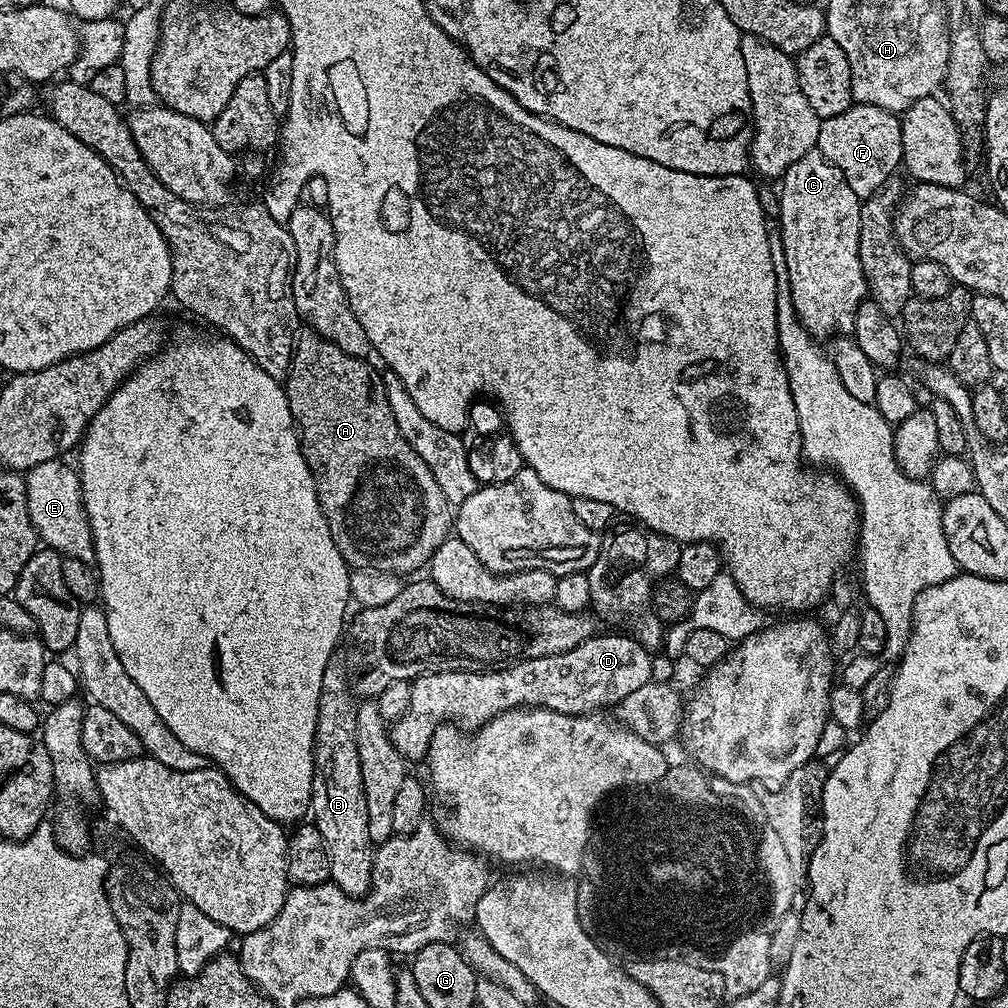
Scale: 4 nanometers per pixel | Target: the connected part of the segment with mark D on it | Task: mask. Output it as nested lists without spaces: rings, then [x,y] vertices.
[[[597,634],[589,638],[586,642],[582,642],[578,646],[574,646],[572,650],[566,650],[562,654],[550,654],[542,658],[530,658],[529,660],[517,660],[515,664],[508,665],[507,668],[493,668],[490,672],[426,672],[422,676],[416,677],[411,681],[408,692],[408,709],[400,716],[400,721],[396,725],[392,724],[390,728],[392,744],[404,757],[405,761],[412,762],[425,755],[427,746],[432,740],[434,730],[440,727],[445,722],[455,722],[461,729],[475,730],[481,724],[485,724],[487,720],[493,720],[498,714],[509,712],[511,708],[522,708],[531,706],[534,708],[553,708],[555,712],[562,714],[570,714],[571,716],[583,716],[585,714],[595,713],[597,710],[608,710],[613,706],[620,704],[622,698],[627,698],[629,694],[634,694],[634,690],[640,689],[641,686],[646,686],[652,679],[652,658],[653,653],[649,649],[640,645],[639,640],[633,638],[631,635],[624,634],[625,636],[603,636]]]

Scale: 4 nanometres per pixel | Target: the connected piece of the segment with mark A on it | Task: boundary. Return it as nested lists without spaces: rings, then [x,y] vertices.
[[[304,330],[297,335],[296,345],[292,348],[292,361],[288,371],[286,381],[286,391],[292,417],[296,420],[296,427],[300,433],[300,452],[306,458],[306,466],[310,466],[310,474],[316,483],[316,493],[322,514],[326,518],[326,526],[330,526],[330,538],[334,538],[334,546],[342,554],[342,558],[352,568],[378,568],[387,572],[405,574],[412,572],[415,568],[423,569],[427,565],[428,559],[438,550],[438,546],[443,540],[449,539],[450,529],[454,524],[454,512],[450,507],[446,494],[438,487],[438,482],[434,482],[434,474],[430,474],[430,468],[418,454],[402,438],[402,430],[398,430],[398,422],[394,422],[394,414],[390,411],[390,398],[386,398],[386,386],[381,369],[375,368],[363,356],[351,356],[346,354],[346,350],[338,350],[326,338],[322,338],[316,332]]]

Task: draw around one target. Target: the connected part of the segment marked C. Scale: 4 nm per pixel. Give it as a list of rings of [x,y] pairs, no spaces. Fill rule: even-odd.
[[[815,150],[807,152],[798,158],[798,162],[794,162],[794,166],[785,170],[779,184],[781,214],[778,228],[786,254],[786,270],[790,270],[790,293],[800,325],[817,338],[851,333],[856,326],[858,306],[868,292],[868,281],[864,278],[862,262],[858,258],[858,214],[862,202],[854,190],[850,190],[839,170]]]

